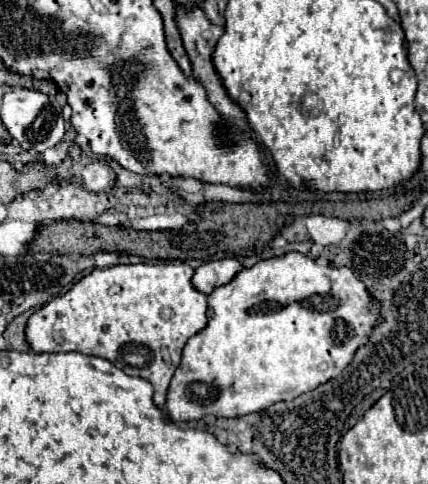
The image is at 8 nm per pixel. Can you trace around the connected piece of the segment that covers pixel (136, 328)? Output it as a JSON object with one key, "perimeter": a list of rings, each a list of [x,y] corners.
{"perimeter":[[[136,263],[136,265],[114,265],[108,269],[94,269],[82,277],[74,287],[42,305],[26,321],[26,341],[34,353],[64,353],[80,351],[86,355],[106,357],[126,375],[142,377],[154,387],[154,403],[164,405],[164,397],[170,379],[180,365],[180,353],[186,341],[206,327],[206,295],[190,287],[194,269],[186,263]]]}

